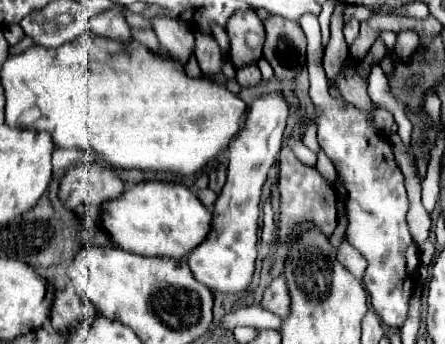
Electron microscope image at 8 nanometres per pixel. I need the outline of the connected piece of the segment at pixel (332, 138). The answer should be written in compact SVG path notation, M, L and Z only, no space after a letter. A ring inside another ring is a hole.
M302 16L298 20L310 50L310 98L316 108L318 144L328 154L328 158L340 168L340 174L348 188L348 242L366 258L368 268L364 272L364 286L368 290L370 302L392 328L402 328L408 316L408 304L414 292L414 280L420 266L418 246L412 240L406 226L408 198L404 188L404 174L394 162L394 156L380 156L380 146L384 140L374 132L370 114L356 110L352 104L342 104L328 94L324 70L320 66L322 44L320 26L316 16ZM372 138L372 144L370 144Z

